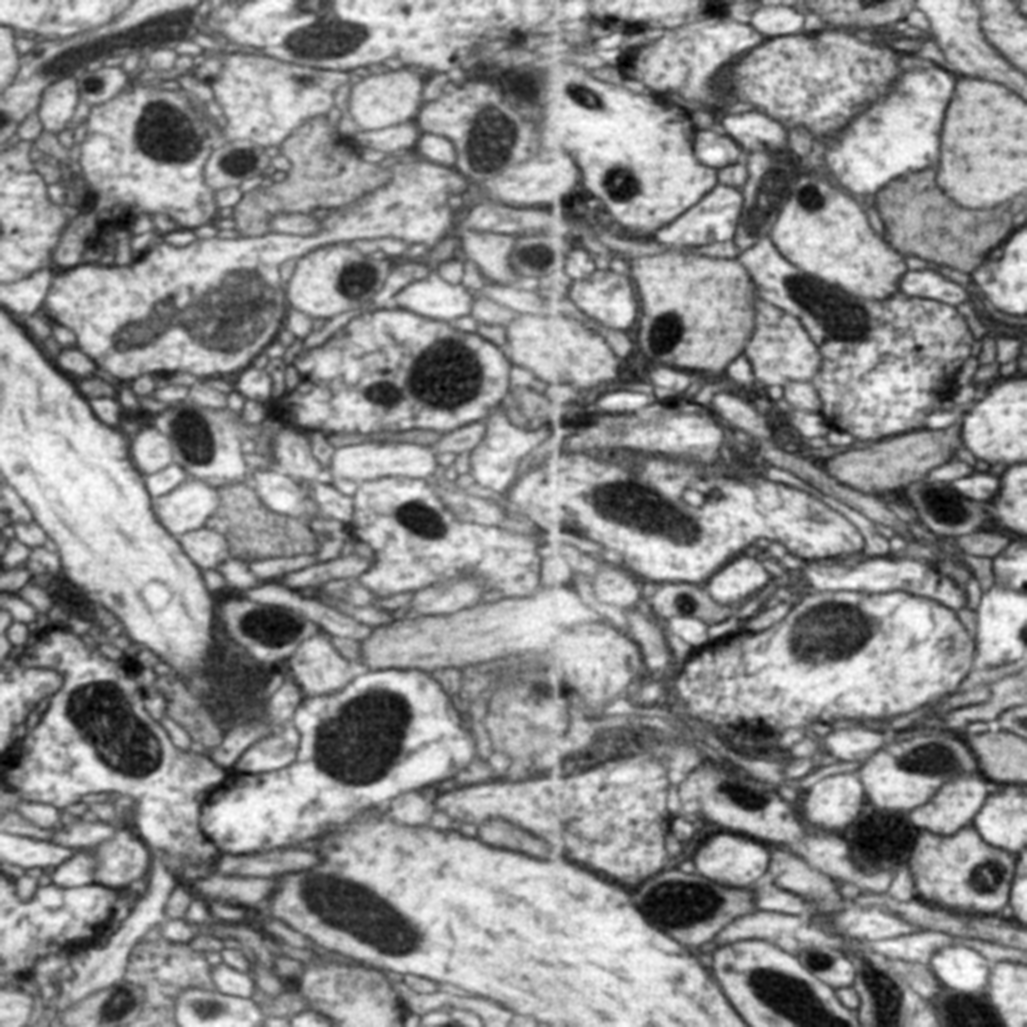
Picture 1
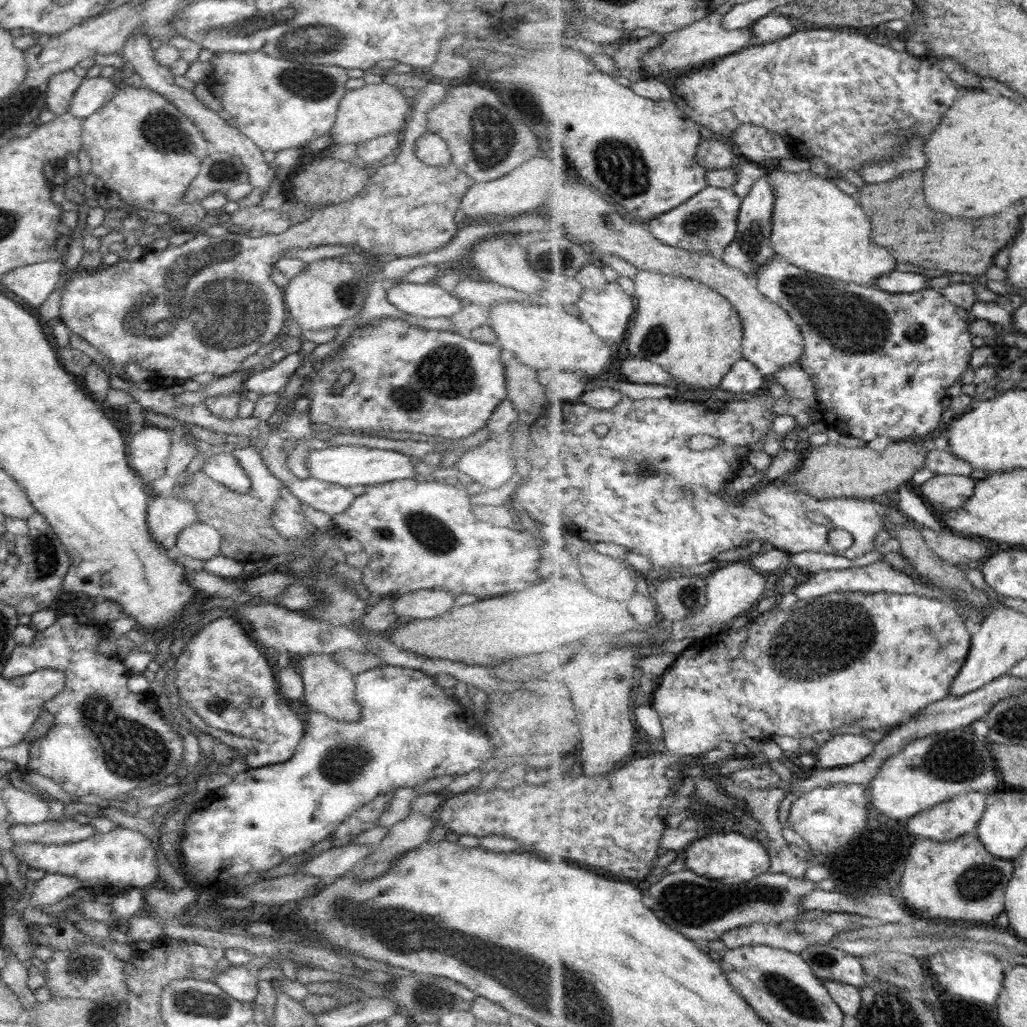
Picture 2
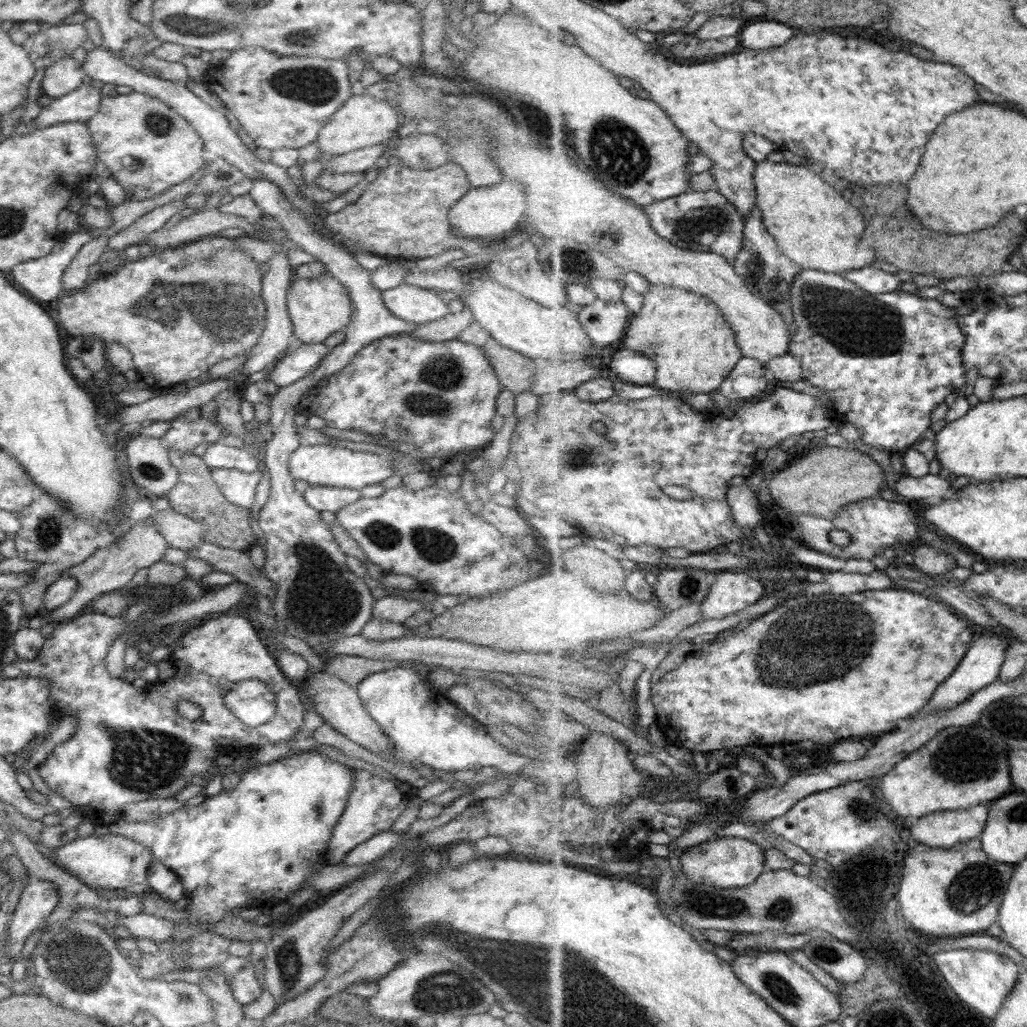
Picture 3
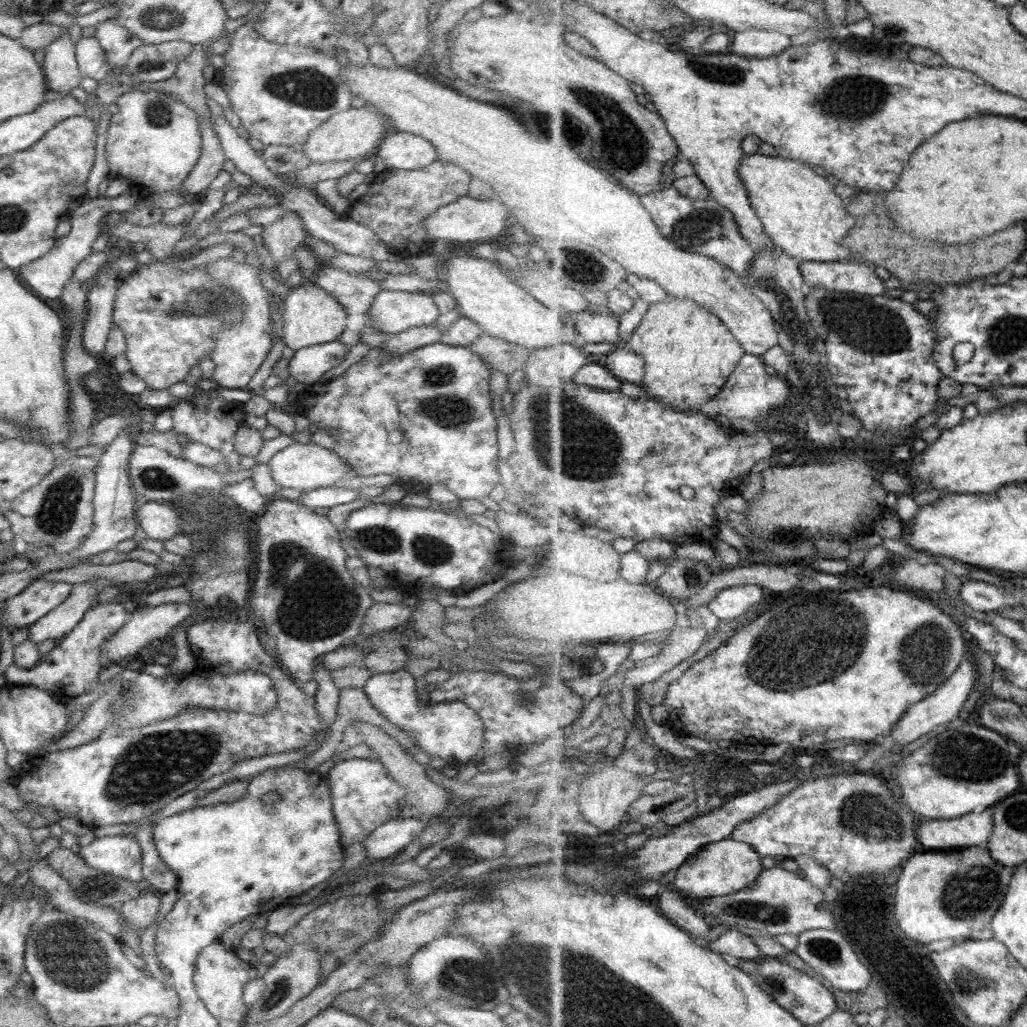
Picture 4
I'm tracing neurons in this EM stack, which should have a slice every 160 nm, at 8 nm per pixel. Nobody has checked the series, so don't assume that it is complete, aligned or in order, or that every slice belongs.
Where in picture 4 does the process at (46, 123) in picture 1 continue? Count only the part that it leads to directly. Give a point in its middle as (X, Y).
(59, 67)

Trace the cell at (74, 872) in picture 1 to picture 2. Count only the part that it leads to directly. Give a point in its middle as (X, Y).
(50, 889)

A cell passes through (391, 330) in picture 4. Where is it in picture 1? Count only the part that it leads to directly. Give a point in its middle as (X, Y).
(447, 302)

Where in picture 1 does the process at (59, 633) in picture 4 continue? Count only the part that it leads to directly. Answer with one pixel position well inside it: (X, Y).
(184, 510)

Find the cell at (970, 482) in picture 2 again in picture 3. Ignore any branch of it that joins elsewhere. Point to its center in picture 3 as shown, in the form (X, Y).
(935, 487)

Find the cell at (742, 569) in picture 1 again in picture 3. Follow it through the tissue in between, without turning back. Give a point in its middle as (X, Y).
(733, 591)

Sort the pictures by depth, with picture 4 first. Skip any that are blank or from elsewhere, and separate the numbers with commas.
4, 3, 2, 1

